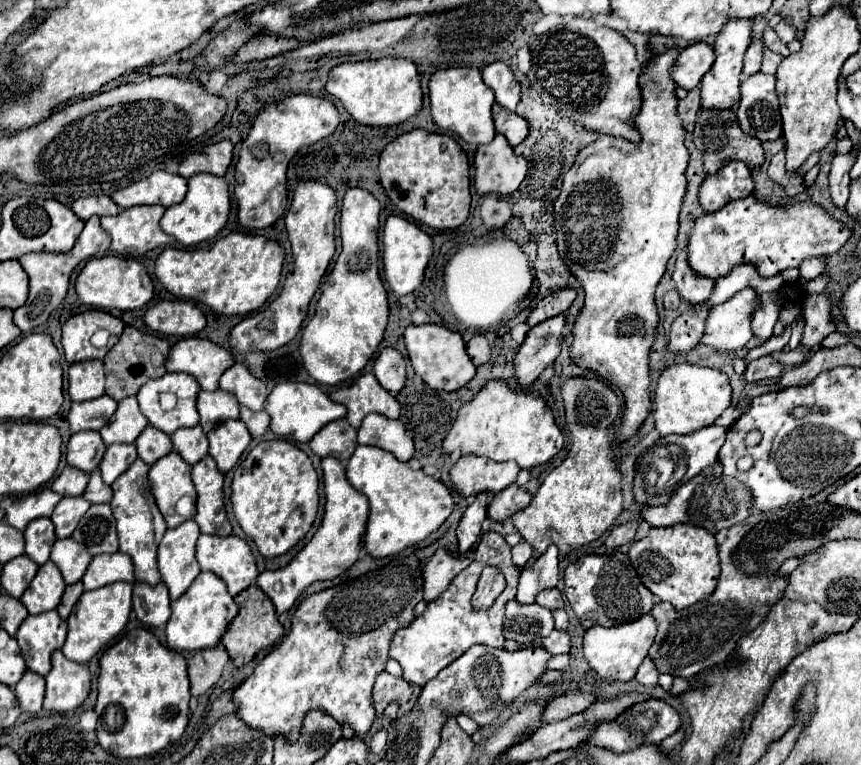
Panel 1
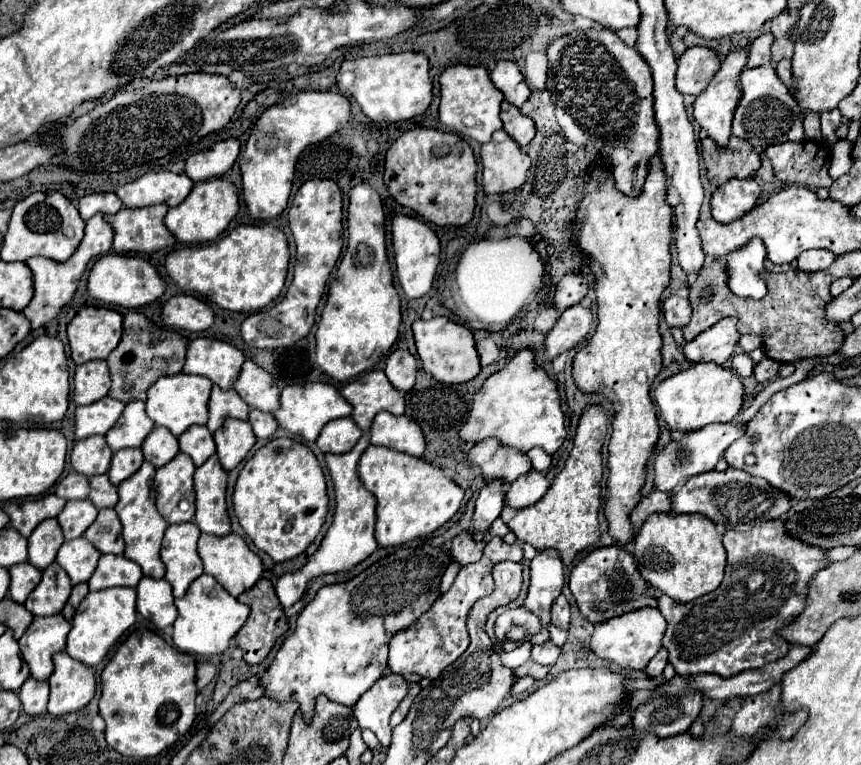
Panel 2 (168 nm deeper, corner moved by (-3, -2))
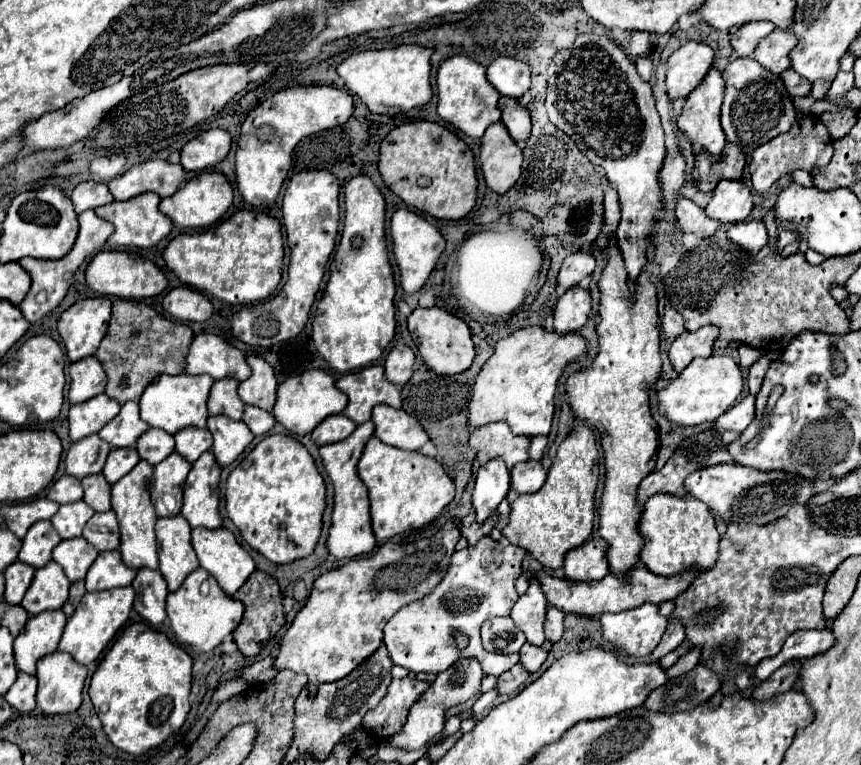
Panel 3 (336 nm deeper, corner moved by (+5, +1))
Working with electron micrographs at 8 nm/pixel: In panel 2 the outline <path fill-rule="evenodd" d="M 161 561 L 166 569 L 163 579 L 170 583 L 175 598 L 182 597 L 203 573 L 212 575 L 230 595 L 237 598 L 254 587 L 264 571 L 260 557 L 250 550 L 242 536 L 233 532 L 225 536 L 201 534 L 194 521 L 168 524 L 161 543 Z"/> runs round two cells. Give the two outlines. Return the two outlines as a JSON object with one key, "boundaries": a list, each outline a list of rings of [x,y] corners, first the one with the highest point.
{"boundaries":[[[[195,522],[168,524],[161,543],[161,561],[166,573],[163,579],[170,583],[173,596],[182,597],[188,587],[203,574],[197,542],[201,535]]],[[[230,532],[225,536],[201,534],[197,542],[197,550],[203,564],[203,573],[212,575],[234,598],[254,587],[262,578],[263,562],[250,550],[242,536],[236,533]]]]}

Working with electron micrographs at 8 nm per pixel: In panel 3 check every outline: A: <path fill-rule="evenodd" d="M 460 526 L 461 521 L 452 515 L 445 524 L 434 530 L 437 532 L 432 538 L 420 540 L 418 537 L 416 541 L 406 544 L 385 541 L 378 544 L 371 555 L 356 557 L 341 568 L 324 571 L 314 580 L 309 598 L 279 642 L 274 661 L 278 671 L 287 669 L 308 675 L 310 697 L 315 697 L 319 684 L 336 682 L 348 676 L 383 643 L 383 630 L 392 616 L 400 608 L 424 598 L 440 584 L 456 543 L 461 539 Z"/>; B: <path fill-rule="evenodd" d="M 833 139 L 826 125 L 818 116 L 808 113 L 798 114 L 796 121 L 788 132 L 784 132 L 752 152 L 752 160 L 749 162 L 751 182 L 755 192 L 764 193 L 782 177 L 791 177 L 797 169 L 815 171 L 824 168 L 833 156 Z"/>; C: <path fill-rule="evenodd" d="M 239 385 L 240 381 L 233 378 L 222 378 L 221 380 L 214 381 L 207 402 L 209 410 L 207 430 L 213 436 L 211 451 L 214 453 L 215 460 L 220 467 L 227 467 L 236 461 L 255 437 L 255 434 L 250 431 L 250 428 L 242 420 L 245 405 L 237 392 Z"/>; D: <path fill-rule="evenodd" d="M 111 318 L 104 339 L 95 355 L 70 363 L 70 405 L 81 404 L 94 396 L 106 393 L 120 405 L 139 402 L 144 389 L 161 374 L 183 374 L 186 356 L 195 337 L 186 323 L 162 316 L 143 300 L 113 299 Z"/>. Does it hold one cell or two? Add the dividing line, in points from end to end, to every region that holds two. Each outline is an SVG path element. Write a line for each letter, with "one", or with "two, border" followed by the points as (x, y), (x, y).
A: one
B: one
C: two, border (209, 415), (223, 414), (231, 419), (241, 420)
D: two, border (95, 355), (105, 373), (105, 392)

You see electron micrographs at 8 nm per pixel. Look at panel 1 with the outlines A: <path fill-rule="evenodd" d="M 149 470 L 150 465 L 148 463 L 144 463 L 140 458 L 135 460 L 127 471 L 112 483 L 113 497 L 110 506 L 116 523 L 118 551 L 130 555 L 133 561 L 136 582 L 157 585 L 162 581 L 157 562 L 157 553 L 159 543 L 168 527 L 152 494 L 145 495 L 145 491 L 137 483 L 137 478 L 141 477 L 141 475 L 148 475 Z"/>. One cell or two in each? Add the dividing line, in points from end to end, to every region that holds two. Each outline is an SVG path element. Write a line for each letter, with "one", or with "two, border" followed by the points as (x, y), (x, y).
A: one

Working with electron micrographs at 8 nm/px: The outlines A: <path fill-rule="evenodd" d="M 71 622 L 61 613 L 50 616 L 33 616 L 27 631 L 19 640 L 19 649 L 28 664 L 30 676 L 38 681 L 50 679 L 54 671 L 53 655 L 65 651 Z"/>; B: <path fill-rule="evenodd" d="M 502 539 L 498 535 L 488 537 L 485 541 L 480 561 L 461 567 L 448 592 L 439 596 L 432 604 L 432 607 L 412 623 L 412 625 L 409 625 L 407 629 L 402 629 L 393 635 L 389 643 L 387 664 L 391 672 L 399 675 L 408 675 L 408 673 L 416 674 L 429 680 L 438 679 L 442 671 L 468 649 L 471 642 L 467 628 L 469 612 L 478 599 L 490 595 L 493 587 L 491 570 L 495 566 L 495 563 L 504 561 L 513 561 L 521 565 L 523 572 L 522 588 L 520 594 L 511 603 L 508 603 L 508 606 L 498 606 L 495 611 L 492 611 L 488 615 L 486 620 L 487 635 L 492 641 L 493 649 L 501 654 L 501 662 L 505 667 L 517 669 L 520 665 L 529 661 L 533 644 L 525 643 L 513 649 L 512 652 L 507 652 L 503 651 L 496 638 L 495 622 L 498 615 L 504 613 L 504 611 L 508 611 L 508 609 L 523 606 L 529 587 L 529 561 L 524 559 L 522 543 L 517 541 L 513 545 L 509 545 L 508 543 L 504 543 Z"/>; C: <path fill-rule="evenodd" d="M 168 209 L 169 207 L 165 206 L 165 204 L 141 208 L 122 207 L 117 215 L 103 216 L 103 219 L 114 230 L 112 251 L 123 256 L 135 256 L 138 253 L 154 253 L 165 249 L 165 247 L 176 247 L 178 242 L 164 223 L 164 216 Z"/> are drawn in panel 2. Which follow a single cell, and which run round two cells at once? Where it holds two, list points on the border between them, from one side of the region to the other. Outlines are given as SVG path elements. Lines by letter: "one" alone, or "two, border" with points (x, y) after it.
A: one
B: one
C: one

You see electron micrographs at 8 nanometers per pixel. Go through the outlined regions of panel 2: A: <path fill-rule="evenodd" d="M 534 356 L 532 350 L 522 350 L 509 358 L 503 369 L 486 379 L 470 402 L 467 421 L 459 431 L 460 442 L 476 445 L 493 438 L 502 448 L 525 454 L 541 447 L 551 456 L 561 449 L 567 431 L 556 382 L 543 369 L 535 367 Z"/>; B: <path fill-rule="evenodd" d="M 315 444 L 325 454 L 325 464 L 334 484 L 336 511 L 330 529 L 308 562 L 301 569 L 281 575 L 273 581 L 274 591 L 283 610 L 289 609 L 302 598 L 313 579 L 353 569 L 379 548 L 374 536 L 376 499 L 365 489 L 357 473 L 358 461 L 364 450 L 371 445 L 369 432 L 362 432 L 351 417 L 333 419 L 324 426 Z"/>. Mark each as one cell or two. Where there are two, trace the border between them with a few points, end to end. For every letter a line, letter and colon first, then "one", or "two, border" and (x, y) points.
A: one
B: two, border (363, 432), (358, 441), (346, 453), (325, 454)

